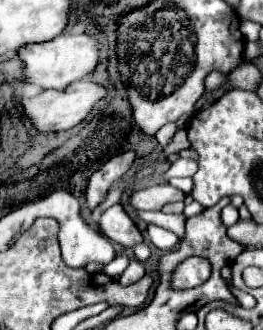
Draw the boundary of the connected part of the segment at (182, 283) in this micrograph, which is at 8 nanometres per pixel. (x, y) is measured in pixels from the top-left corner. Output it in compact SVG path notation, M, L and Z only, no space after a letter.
M188 257L182 261L170 275L170 287L172 289L192 289L198 287L200 283L208 281L212 265L204 257Z

